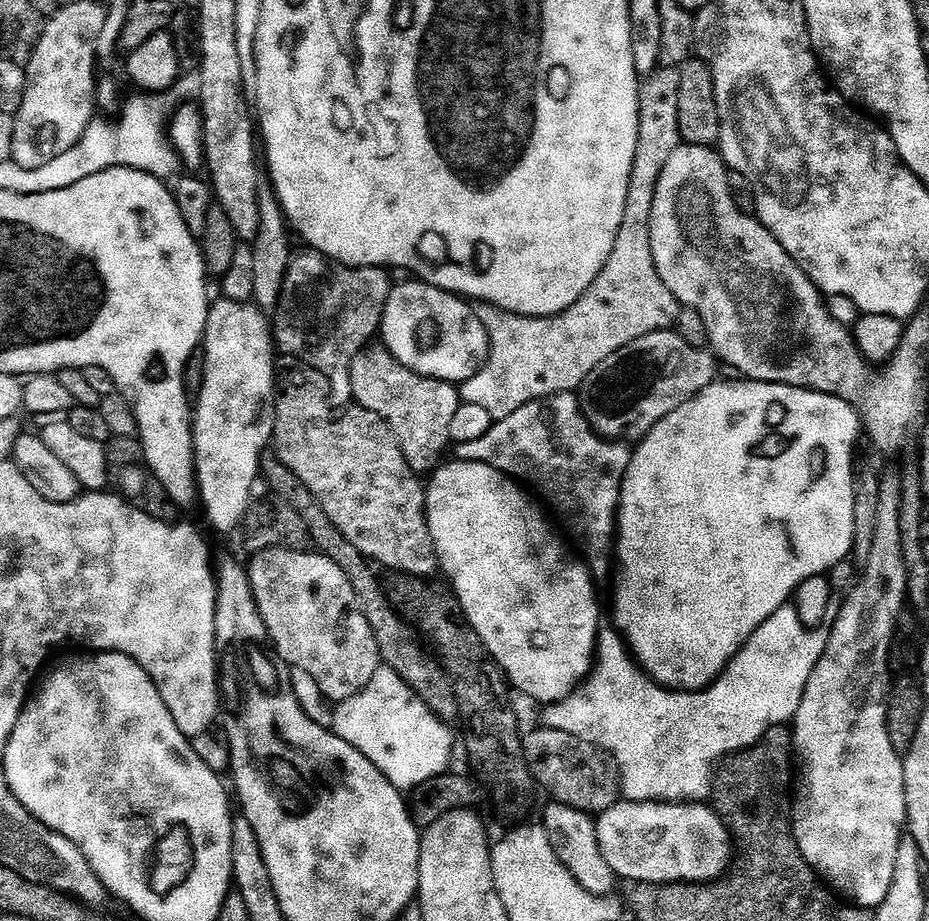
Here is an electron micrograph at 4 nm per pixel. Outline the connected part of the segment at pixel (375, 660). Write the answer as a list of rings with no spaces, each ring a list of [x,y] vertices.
[[[280,548],[257,552],[247,565],[248,581],[252,584],[256,609],[260,611],[264,623],[263,631],[272,639],[271,651],[277,657],[280,655],[289,664],[289,669],[306,670],[306,674],[310,674],[310,678],[318,682],[318,690],[322,690],[324,699],[329,702],[354,698],[382,667],[382,655],[375,630],[360,608],[353,577],[344,573],[344,566],[330,558],[318,558],[318,554]]]

